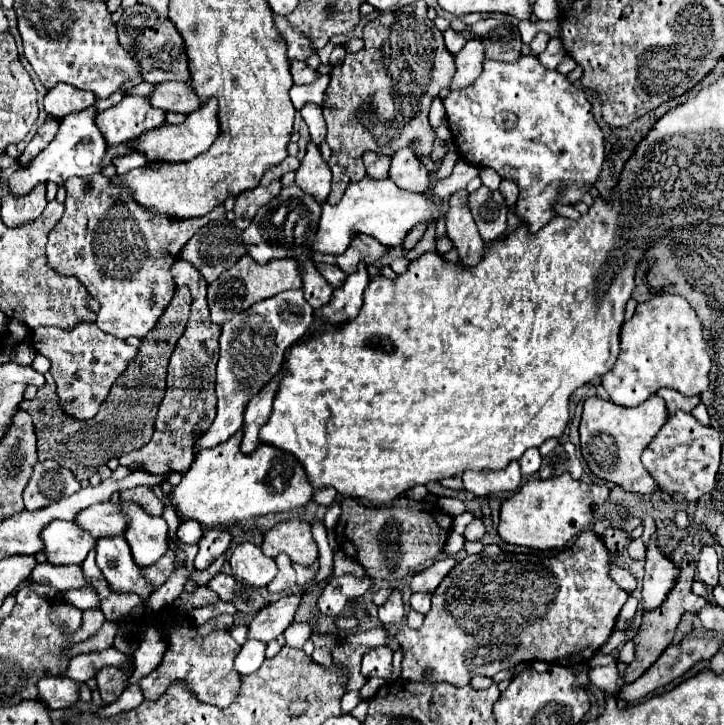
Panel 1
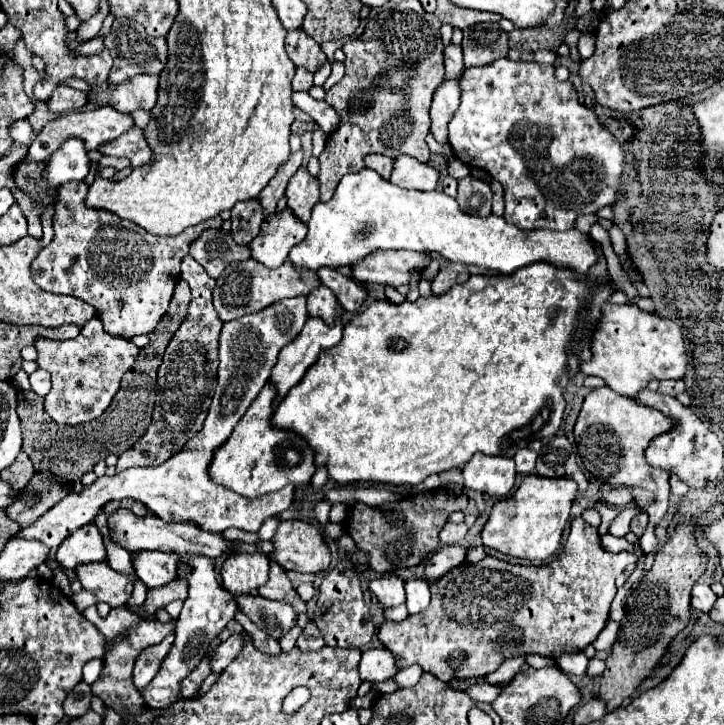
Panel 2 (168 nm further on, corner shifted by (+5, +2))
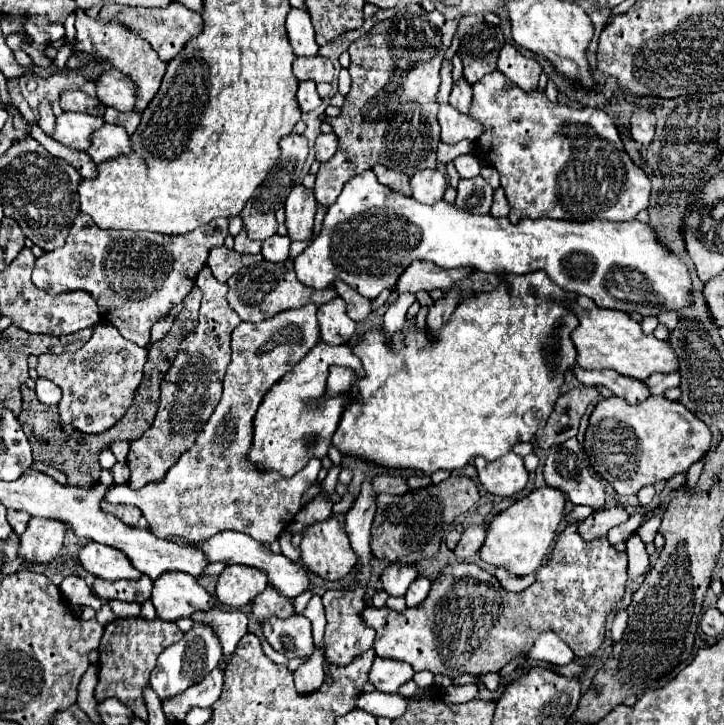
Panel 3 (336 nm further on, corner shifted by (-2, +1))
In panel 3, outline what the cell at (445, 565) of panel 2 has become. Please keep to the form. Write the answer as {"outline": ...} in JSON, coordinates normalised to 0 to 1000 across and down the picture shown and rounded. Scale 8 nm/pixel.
{"outline":[[[673,721],[642,727],[642,732],[637,738],[637,746],[628,754],[628,766],[631,766],[634,774],[645,774],[648,768],[653,768],[664,757],[664,752],[670,746],[670,738],[673,738],[673,730],[675,730]]]}

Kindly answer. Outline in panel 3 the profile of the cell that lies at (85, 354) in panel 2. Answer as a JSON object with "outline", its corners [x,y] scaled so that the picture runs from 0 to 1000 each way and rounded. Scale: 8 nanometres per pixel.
{"outline":[[[145,446],[131,454],[128,465],[109,484],[57,490],[51,514],[54,520],[70,523],[87,537],[87,550],[81,556],[81,572],[87,583],[95,583],[115,597],[134,600],[156,589],[181,561],[198,520],[200,498],[200,479],[186,479],[181,470],[173,470],[156,448]]]}

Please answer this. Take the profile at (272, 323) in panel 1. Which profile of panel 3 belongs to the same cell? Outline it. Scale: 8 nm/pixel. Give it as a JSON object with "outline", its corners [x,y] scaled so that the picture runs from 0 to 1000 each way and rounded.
{"outline":[[[421,421],[360,446],[333,446],[325,451],[319,462],[319,501],[308,523],[308,548],[272,600],[269,614],[247,630],[225,666],[206,666],[189,677],[175,669],[159,669],[145,691],[192,699],[206,721],[206,732],[225,743],[250,738],[275,749],[305,732],[333,732],[352,746],[377,749],[413,708],[419,683],[438,661],[443,636],[427,633],[427,641],[402,661],[388,661],[383,650],[355,650],[355,644],[344,639],[349,572],[372,534],[402,512],[441,470],[435,432],[435,421]]]}

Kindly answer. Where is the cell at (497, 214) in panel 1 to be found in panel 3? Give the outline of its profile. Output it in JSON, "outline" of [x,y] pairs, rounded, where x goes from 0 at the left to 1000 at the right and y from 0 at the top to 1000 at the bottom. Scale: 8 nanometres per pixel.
{"outline":[[[664,241],[634,250],[628,280],[640,291],[653,291],[656,297],[670,297],[670,294],[675,294],[678,274],[681,274],[681,261]]]}

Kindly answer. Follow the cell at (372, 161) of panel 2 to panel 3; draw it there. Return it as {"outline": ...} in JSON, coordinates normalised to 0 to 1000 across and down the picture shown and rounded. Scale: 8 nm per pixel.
{"outline":[[[518,228],[518,230],[515,230],[515,239],[521,241],[521,247],[523,247],[532,258],[537,258],[537,261],[543,261],[543,263],[548,263],[548,266],[557,266],[557,269],[568,269],[568,258],[565,258],[565,244],[562,244],[562,241],[551,239],[551,236],[532,233],[529,228]]]}

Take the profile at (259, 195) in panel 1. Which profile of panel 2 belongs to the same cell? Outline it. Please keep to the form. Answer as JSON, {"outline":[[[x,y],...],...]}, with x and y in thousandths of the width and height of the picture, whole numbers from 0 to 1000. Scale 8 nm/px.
{"outline":[[[356,273],[326,279],[320,287],[320,326],[326,337],[340,339],[362,312],[362,284],[356,284]]]}

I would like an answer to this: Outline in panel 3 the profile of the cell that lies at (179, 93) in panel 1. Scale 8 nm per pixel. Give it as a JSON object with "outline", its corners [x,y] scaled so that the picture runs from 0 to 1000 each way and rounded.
{"outline":[[[142,98],[134,106],[134,137],[162,153],[181,153],[186,145],[186,117],[164,98]]]}

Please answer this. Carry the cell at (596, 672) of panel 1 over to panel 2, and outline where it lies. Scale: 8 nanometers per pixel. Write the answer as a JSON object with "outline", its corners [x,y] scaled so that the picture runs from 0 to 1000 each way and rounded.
{"outline":[[[798,899],[798,902],[776,902],[768,916],[782,924],[782,930],[787,932],[809,932],[809,924],[812,924],[812,908]]]}

